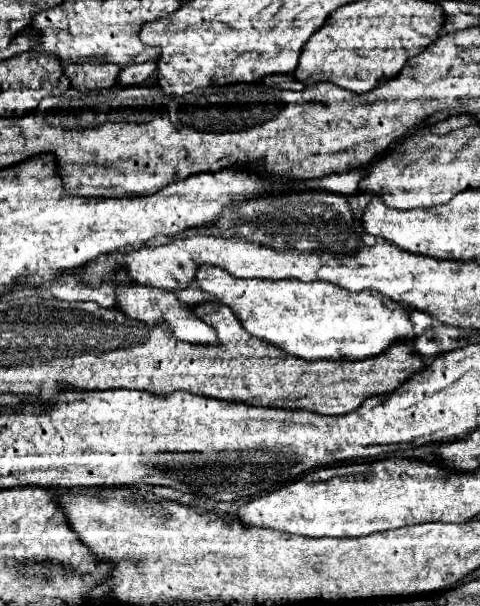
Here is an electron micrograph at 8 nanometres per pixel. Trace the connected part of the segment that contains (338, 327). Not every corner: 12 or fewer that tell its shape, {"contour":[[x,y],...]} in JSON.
{"contour":[[196,281],[250,335],[360,361],[414,329],[400,303],[336,283]]}

